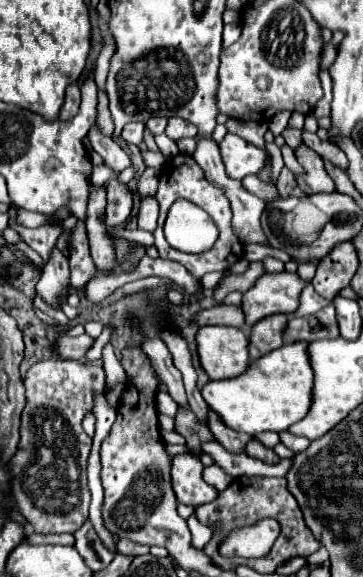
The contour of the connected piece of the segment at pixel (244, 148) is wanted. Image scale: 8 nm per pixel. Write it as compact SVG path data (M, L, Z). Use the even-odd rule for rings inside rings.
M226 134L218 146L222 162L226 166L226 174L234 180L242 180L248 174L256 174L266 164L266 152L248 144L240 136Z

